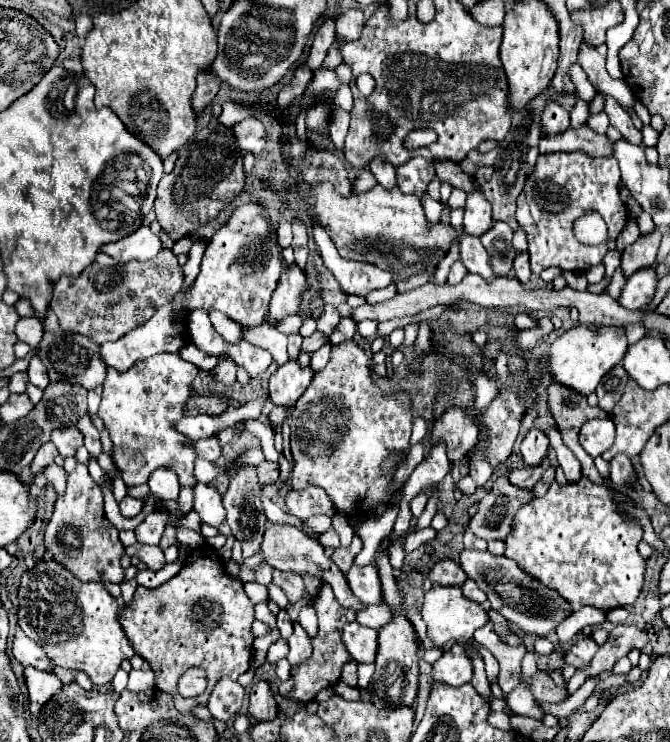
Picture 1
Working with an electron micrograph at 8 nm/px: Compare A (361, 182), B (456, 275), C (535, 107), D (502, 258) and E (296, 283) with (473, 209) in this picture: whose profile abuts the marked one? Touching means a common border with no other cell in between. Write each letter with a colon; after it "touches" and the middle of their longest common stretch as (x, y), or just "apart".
A: apart
B: apart
C: touches (489, 203)
D: touches (487, 228)
E: apart

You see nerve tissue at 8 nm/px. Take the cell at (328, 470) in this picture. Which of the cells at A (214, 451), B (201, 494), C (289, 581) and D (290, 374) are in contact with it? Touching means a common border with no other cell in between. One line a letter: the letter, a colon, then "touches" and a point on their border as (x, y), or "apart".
A: apart
B: apart
C: apart
D: touches (305, 389)

